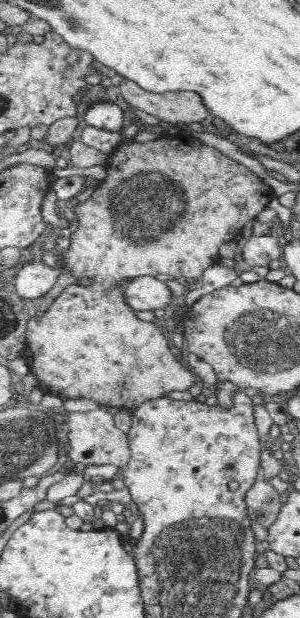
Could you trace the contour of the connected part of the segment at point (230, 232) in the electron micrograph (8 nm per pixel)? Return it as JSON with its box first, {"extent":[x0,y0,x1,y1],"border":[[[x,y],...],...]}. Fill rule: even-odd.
{"extent":[23,130,273,408],"border":[[[174,130],[171,136],[164,136],[164,138],[156,138],[150,142],[134,142],[131,138],[130,142],[119,143],[113,151],[108,153],[108,164],[106,168],[106,178],[102,181],[97,181],[98,186],[94,186],[92,195],[88,196],[86,200],[78,198],[76,203],[71,207],[70,218],[75,219],[74,230],[70,234],[70,244],[66,250],[56,252],[57,258],[60,260],[60,269],[68,272],[74,277],[74,284],[68,284],[62,288],[62,292],[52,300],[52,304],[44,310],[40,315],[32,315],[25,322],[25,336],[27,345],[23,353],[23,357],[27,361],[29,370],[31,370],[38,379],[38,384],[44,384],[46,388],[50,388],[54,394],[60,395],[62,398],[90,398],[100,406],[106,405],[108,407],[117,408],[134,408],[141,402],[149,398],[156,398],[159,396],[168,396],[168,392],[173,391],[188,391],[192,384],[198,383],[198,379],[192,372],[187,369],[186,365],[182,365],[178,358],[172,354],[173,349],[170,350],[168,346],[168,335],[162,324],[156,321],[146,322],[136,317],[134,309],[130,308],[130,303],[126,302],[124,289],[134,280],[134,278],[144,275],[170,275],[174,279],[180,279],[188,283],[192,280],[199,281],[201,277],[201,270],[204,267],[210,266],[214,260],[217,260],[218,250],[222,244],[231,240],[242,240],[248,230],[248,223],[252,218],[262,212],[267,205],[270,205],[273,197],[265,181],[262,181],[258,175],[252,170],[249,170],[238,160],[230,158],[228,154],[216,150],[214,146],[200,142],[198,138],[192,136],[183,136],[178,130]]]}

